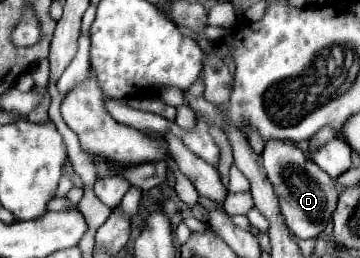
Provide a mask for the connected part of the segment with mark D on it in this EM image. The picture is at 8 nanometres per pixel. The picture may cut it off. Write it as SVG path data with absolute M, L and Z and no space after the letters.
M278 139L266 141L262 163L268 173L268 181L272 183L280 199L280 209L284 213L288 229L298 239L316 239L324 231L336 209L338 191L334 187L334 181L320 167L316 167L316 163L310 161L296 145Z

